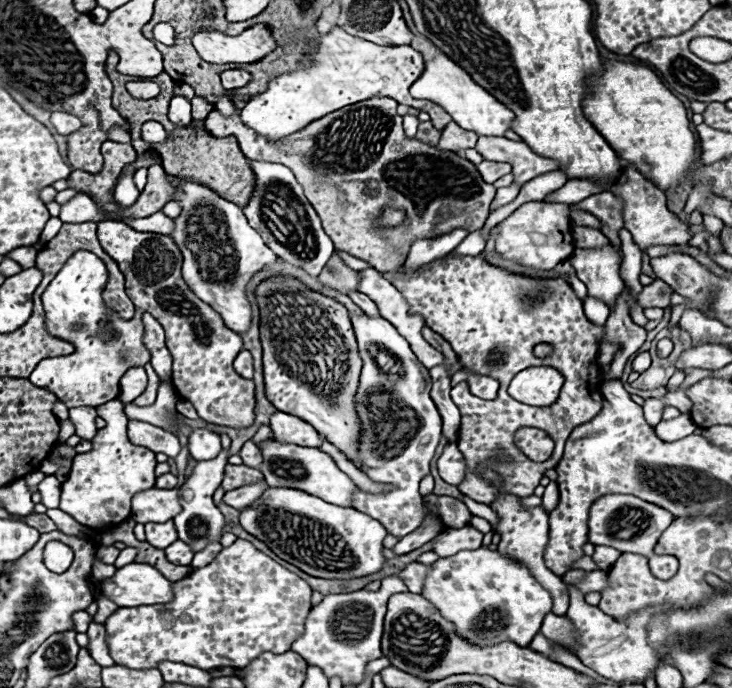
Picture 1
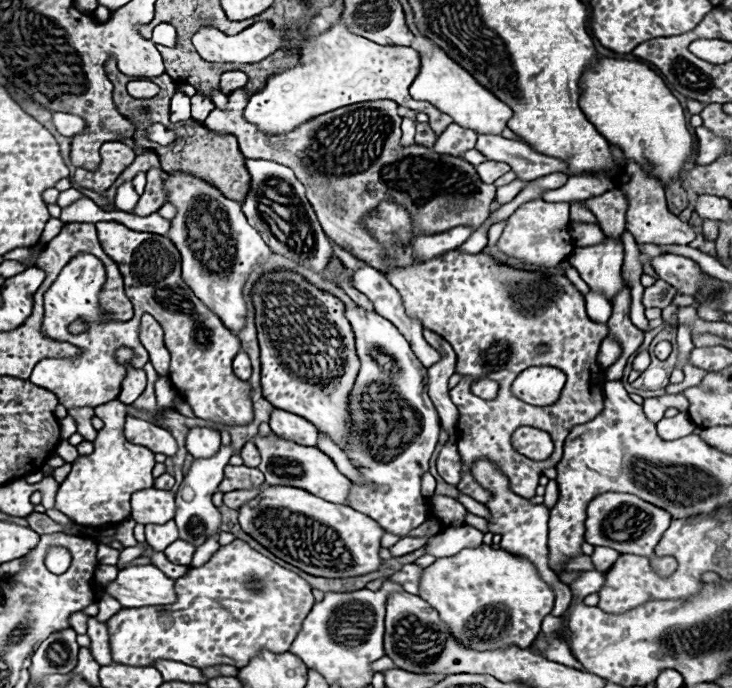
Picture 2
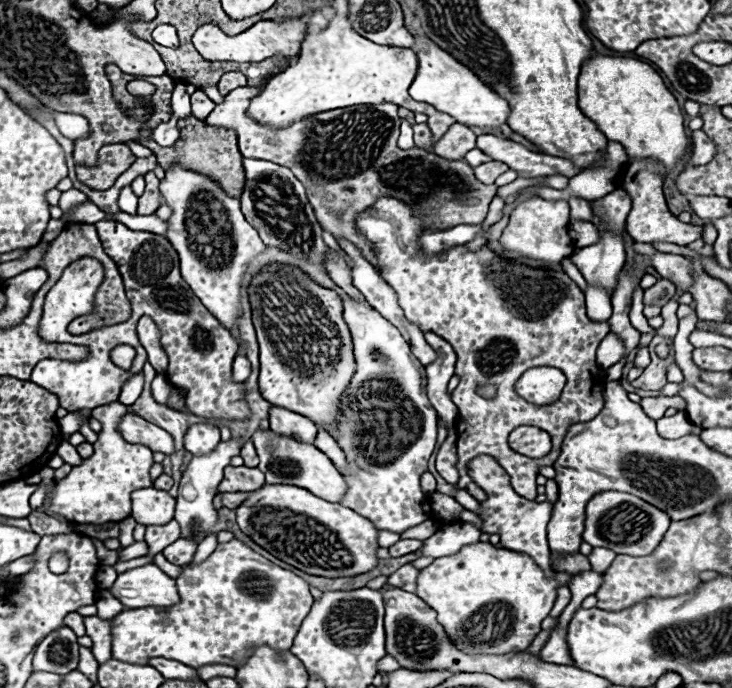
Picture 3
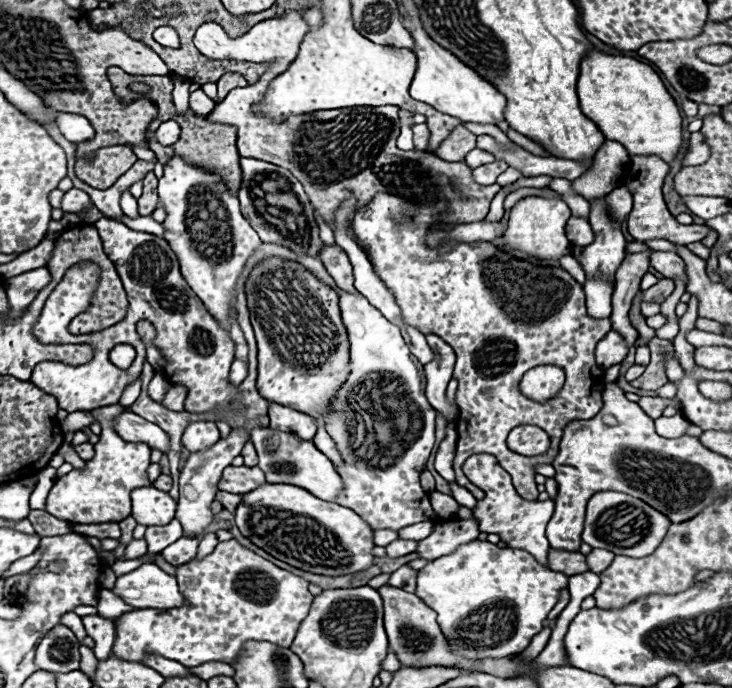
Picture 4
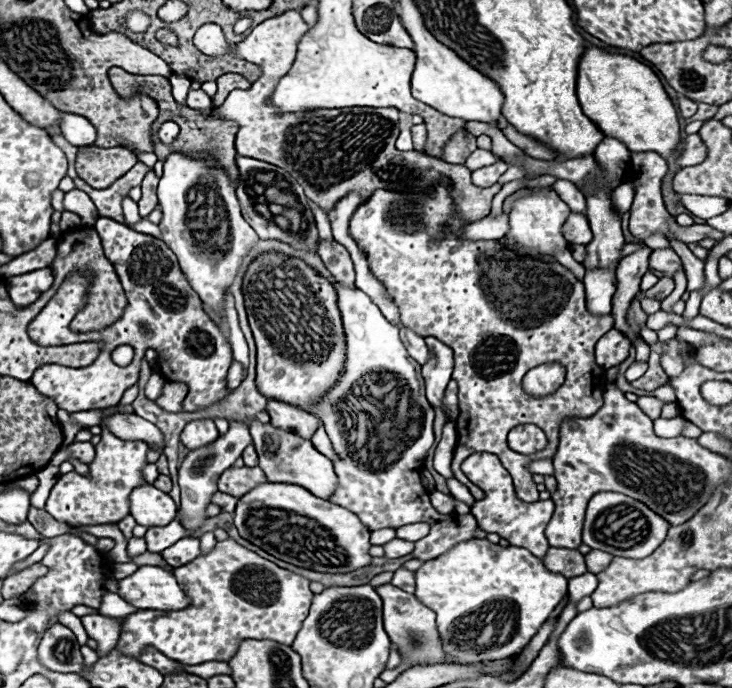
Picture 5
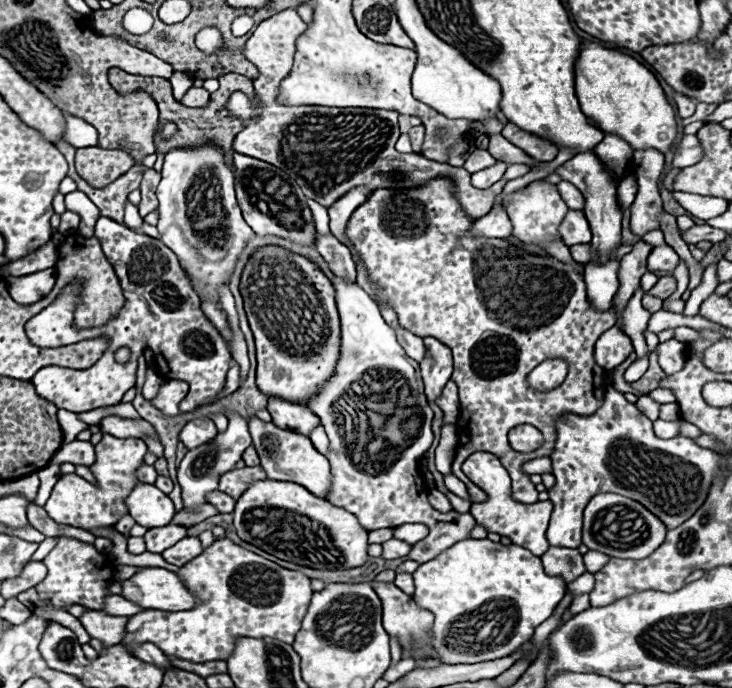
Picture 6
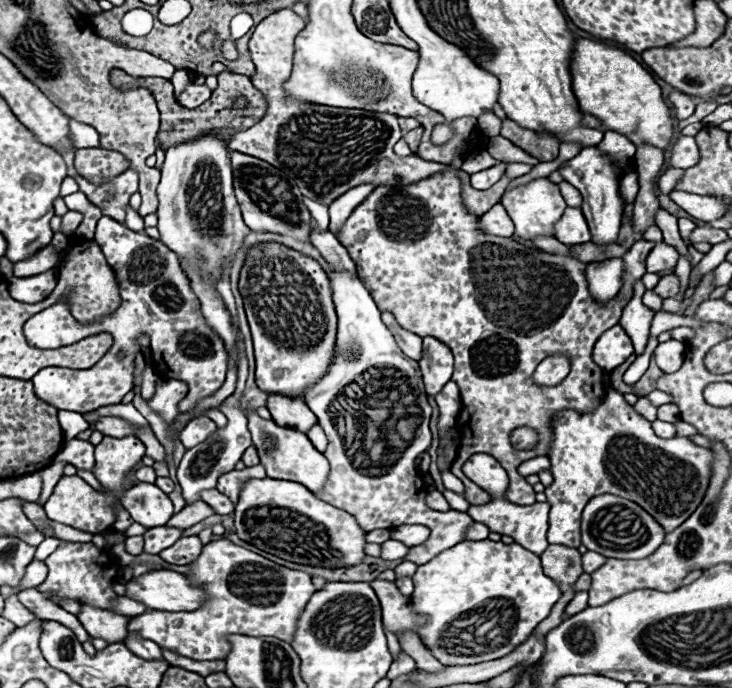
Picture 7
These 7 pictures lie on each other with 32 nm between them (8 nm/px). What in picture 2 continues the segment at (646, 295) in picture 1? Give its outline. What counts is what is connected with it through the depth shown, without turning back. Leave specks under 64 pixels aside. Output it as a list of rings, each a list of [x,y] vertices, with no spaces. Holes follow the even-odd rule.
[[[656,280],[652,286],[644,288],[644,294],[642,294],[642,304],[646,308],[664,308],[672,302],[672,296],[676,294],[676,290],[664,282],[664,280]]]

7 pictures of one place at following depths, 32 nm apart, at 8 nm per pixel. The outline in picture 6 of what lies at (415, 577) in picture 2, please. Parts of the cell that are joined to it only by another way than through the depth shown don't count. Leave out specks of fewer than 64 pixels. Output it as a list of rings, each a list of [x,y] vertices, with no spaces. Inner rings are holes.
[[[408,572],[396,574],[394,584],[396,584],[400,590],[404,590],[406,594],[414,594],[414,578],[412,578],[412,574],[408,574]]]

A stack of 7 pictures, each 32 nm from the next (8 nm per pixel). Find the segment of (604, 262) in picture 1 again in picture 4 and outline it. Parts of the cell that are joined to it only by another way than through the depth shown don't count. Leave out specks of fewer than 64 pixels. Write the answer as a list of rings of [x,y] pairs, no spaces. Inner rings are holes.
[[[602,198],[590,200],[590,224],[596,230],[596,240],[582,250],[580,260],[576,258],[576,262],[582,266],[588,278],[600,276],[608,284],[614,284],[616,270],[626,256],[626,240],[620,228],[608,218]]]

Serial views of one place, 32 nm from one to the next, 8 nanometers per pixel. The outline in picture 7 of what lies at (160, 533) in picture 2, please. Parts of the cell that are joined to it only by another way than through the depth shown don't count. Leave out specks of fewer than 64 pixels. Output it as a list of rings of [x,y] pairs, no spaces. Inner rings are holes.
[[[156,528],[156,530],[146,530],[144,534],[144,552],[148,554],[160,554],[160,550],[166,550],[168,546],[172,546],[174,542],[178,542],[182,538],[182,532],[180,528]]]

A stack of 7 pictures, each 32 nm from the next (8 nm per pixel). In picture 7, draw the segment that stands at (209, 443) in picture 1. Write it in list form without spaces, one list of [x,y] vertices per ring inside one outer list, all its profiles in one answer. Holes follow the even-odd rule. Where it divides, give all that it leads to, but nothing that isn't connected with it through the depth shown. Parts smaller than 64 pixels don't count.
[[[200,416],[200,418],[194,418],[190,420],[182,432],[180,432],[180,442],[186,446],[186,448],[192,448],[192,446],[198,446],[200,442],[204,442],[204,438],[208,438],[212,434],[212,430],[216,430],[216,424],[206,418],[206,416]]]

